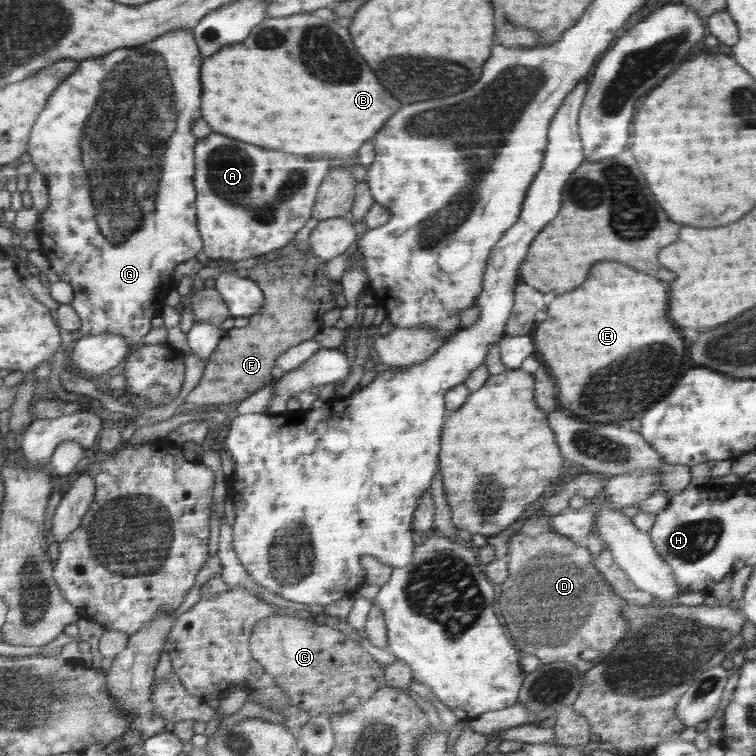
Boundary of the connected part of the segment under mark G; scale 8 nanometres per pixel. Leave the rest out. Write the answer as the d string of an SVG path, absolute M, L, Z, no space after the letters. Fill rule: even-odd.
M190 29L171 31L166 33L166 35L162 35L160 39L147 42L144 45L121 48L104 57L84 60L80 64L80 69L53 93L49 104L41 114L41 118L38 119L29 146L29 153L33 157L32 161L36 169L43 172L50 182L50 206L43 214L43 228L38 234L42 246L40 250L50 258L53 270L59 275L59 278L66 283L70 283L74 288L75 297L71 305L83 318L83 327L80 331L86 337L104 333L116 333L127 336L130 339L131 352L144 345L144 337L154 330L154 326L152 326L154 318L161 316L165 306L165 298L170 291L175 290L175 284L172 280L174 269L177 268L178 264L195 258L196 254L204 246L204 240L197 224L197 189L194 184L197 138L190 132L192 125L197 120L200 120L200 114L202 114L200 112L200 98L202 98L203 94L202 88L200 88L200 82L202 82L200 76L202 60L204 58L197 47L197 42L194 41L194 32L190 31ZM98 220L102 220L102 226L104 224L108 226L108 222L110 222L110 226L116 224L118 228L122 228L120 230L120 238L116 238L116 240L128 240L128 242L124 242L122 246L114 244L109 239L109 236L105 235L104 230L98 224Z

